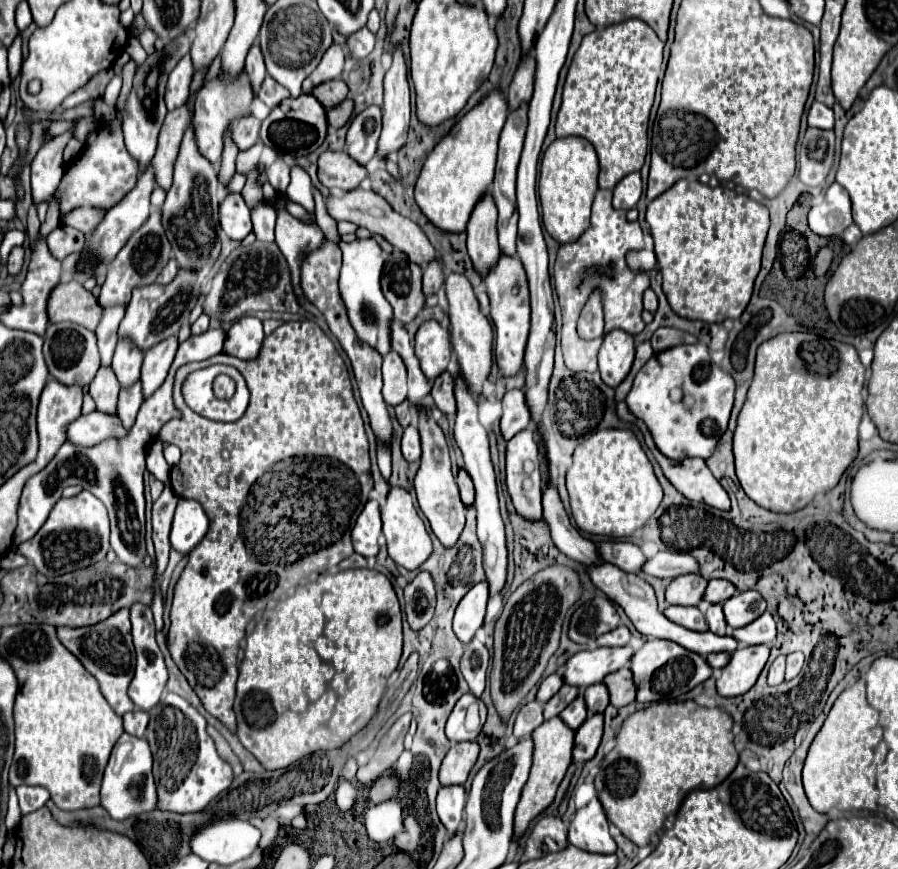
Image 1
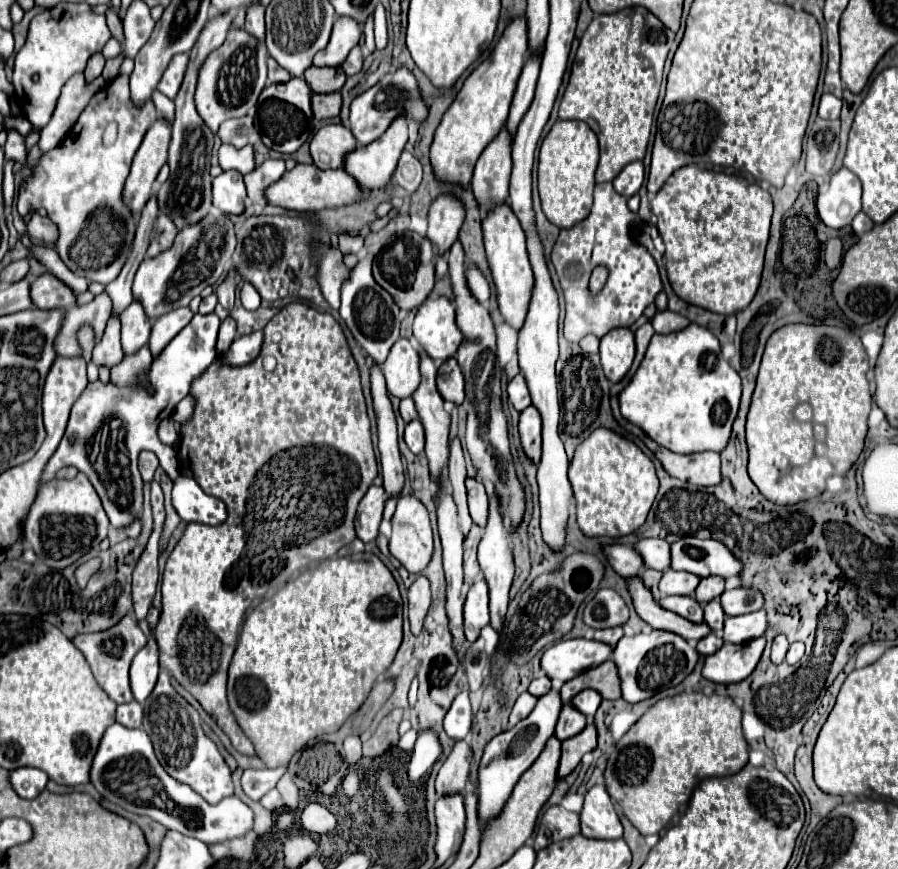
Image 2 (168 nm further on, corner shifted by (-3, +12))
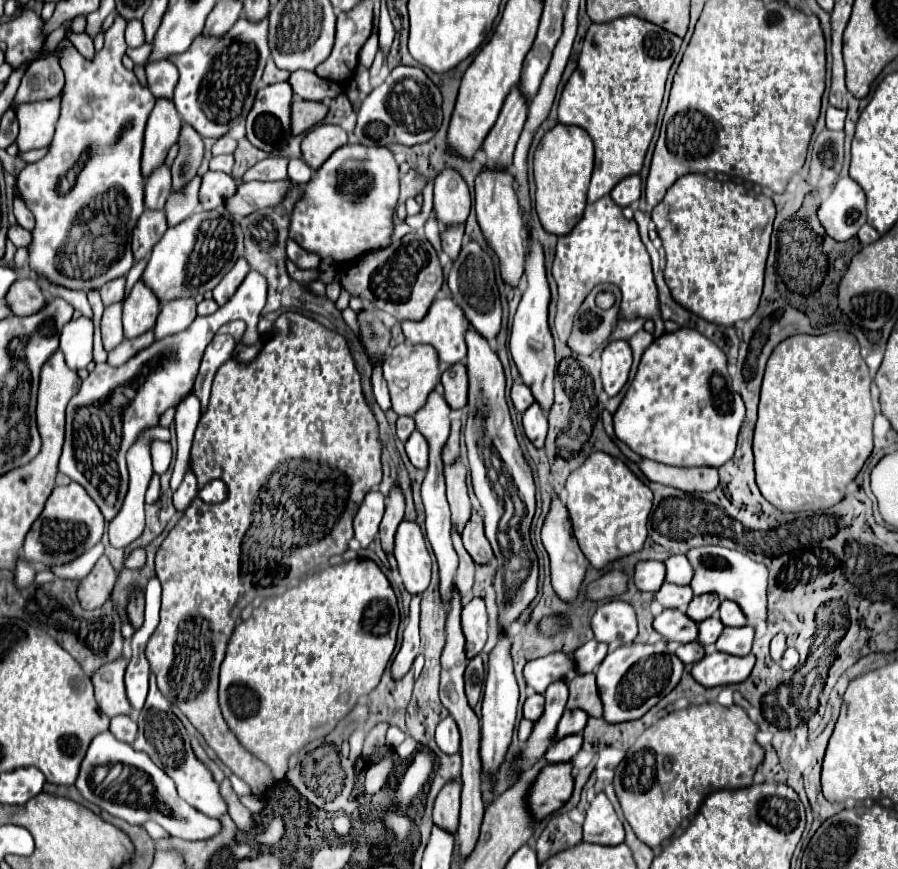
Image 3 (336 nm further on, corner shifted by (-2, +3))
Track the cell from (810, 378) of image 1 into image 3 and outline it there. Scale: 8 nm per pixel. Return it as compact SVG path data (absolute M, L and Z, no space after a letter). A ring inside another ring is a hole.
M851 332L791 336L781 342L767 362L753 440L757 486L761 494L781 512L823 510L841 502L847 484L855 480L873 450L873 416L871 374L859 354L859 342Z

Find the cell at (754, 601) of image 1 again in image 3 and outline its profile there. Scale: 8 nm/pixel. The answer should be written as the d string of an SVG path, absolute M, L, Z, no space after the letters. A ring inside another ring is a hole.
M723 600L719 606L719 618L725 626L745 626L745 616L741 614L741 608L735 602Z

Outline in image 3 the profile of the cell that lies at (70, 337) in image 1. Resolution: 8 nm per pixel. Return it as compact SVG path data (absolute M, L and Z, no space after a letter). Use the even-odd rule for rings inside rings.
M125 276L115 278L101 288L101 298L103 298L105 306L109 306L109 302L123 300L123 296L125 296Z

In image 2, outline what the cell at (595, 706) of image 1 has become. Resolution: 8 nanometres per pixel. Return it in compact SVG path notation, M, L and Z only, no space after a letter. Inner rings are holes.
M584 689L582 693L578 693L572 699L574 705L578 705L578 709L586 715L586 717L594 717L594 713L598 711L598 705L602 703L602 695L598 695L594 689Z

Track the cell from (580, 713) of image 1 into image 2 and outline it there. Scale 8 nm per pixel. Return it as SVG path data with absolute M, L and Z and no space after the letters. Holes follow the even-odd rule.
M572 703L562 705L560 715L558 715L558 725L556 725L556 735L560 737L560 741L574 737L584 727L586 727L586 717L582 713L578 713L578 709Z

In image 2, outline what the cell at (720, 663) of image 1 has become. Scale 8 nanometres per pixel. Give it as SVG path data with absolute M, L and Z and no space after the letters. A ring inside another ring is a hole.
M710 633L708 637L704 637L704 639L698 643L698 653L700 653L702 657L706 657L706 655L710 655L710 653L714 655L722 645L724 645L722 637L716 635L716 633Z

